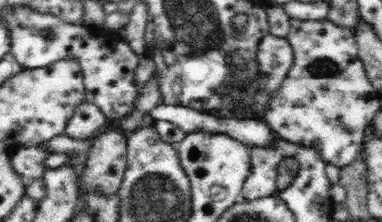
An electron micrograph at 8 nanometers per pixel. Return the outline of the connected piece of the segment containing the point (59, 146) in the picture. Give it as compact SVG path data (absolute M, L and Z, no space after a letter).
M63 135L57 136L57 138L51 138L51 140L47 140L47 142L41 142L39 147L41 147L43 151L66 156L66 165L70 166L76 172L78 181L78 179L83 176L85 160L87 160L87 156L89 156L92 142L93 140L77 140Z

